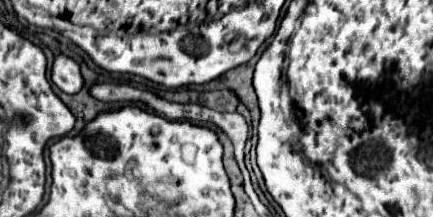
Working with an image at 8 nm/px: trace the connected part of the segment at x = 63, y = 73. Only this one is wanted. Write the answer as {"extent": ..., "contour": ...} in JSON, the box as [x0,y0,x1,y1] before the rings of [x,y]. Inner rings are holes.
{"extent":[51,54,83,94],"contour":[[[63,54],[57,56],[53,62],[51,80],[65,94],[77,94],[83,88],[83,78],[81,78],[77,62],[69,56],[63,56]]]}

